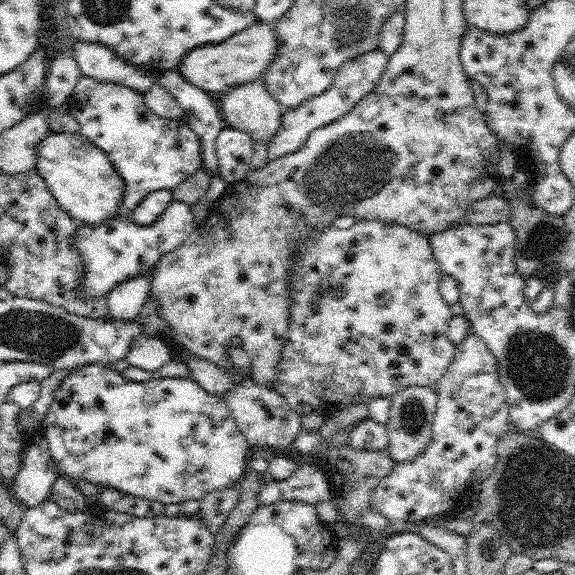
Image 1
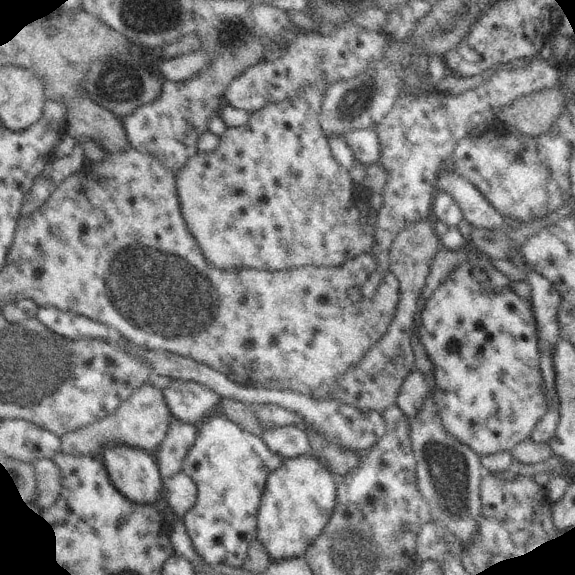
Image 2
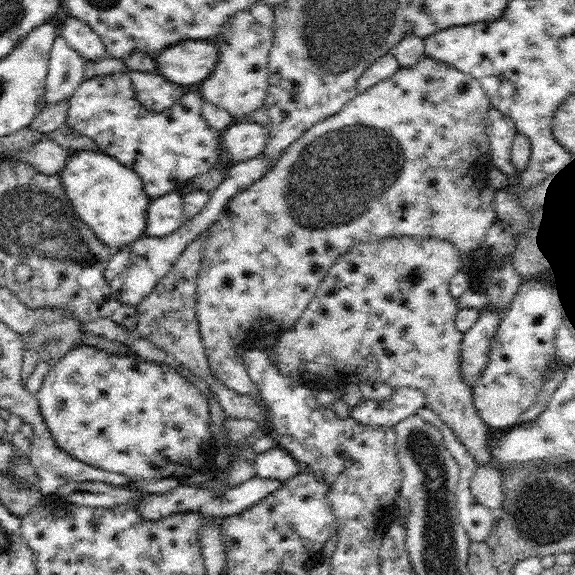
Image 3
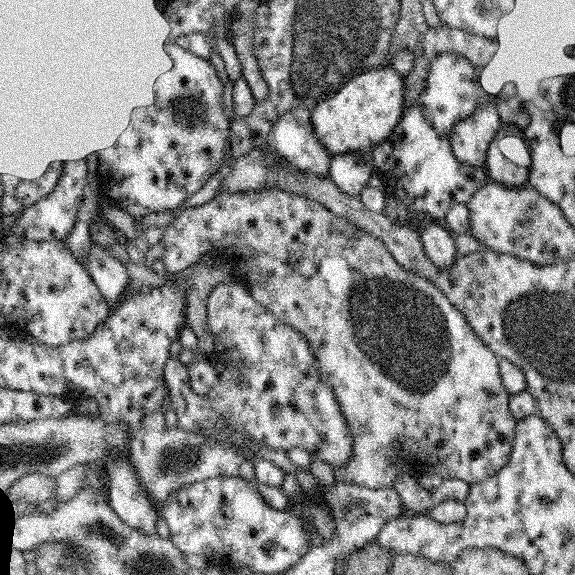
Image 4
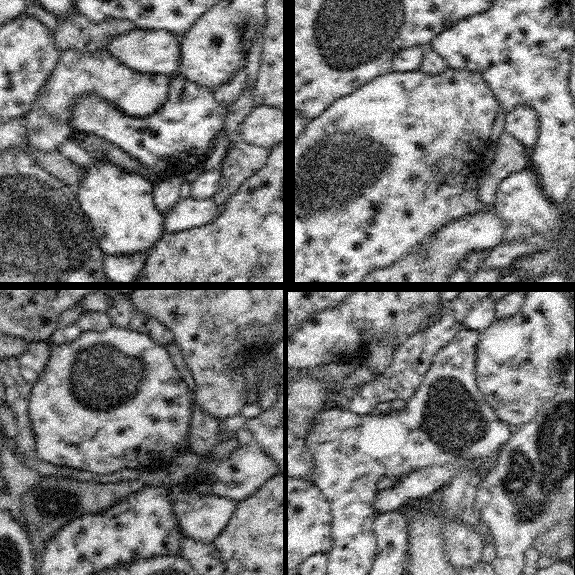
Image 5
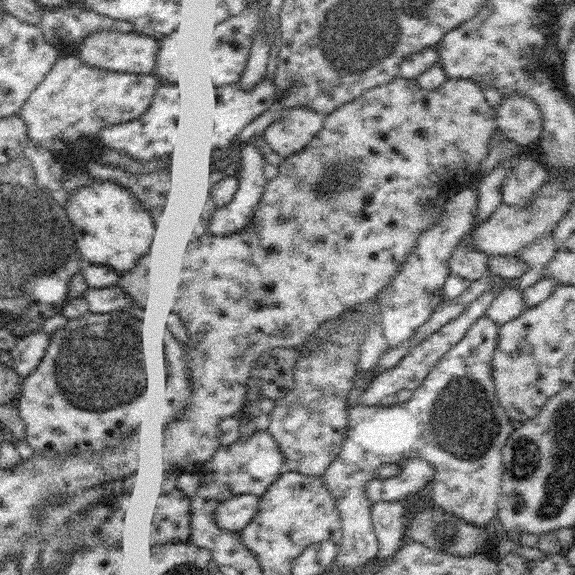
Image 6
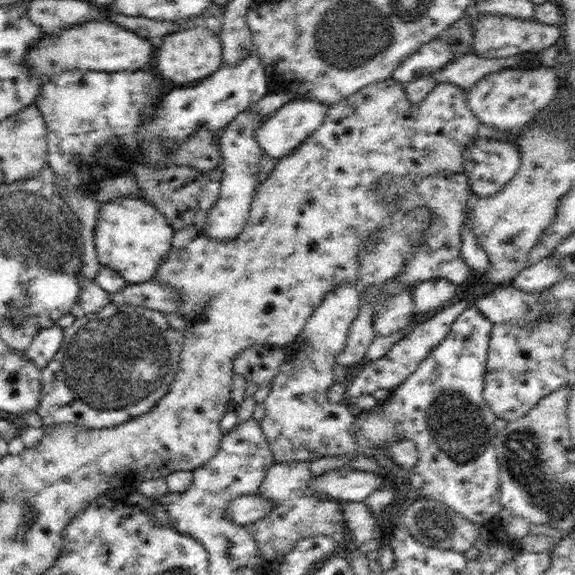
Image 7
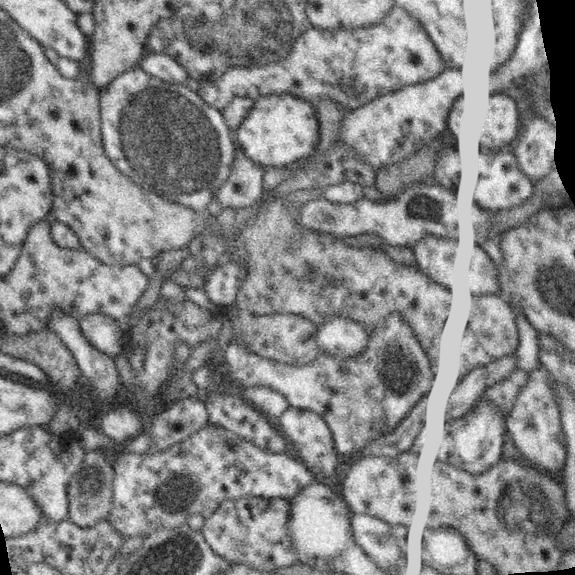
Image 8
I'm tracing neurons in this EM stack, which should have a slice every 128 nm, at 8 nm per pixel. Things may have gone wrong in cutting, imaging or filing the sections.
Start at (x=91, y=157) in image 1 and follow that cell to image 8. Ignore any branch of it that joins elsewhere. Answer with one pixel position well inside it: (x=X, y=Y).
(x=280, y=129)

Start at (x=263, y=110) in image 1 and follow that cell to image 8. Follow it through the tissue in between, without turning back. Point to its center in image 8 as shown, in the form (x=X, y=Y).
(x=493, y=124)

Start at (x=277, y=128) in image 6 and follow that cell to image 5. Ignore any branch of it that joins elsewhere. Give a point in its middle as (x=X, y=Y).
(x=266, y=127)

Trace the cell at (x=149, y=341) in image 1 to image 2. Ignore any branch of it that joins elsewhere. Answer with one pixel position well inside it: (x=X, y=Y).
(x=410, y=398)

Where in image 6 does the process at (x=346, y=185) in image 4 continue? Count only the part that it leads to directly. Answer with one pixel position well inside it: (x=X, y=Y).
(x=237, y=215)

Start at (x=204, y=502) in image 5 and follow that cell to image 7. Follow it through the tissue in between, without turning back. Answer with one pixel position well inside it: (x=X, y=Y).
(x=245, y=510)

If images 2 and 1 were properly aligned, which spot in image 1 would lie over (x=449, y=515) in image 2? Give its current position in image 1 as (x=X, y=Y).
(x=10, y=318)

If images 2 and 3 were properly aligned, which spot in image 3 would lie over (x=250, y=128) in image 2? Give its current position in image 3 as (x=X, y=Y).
(x=445, y=332)

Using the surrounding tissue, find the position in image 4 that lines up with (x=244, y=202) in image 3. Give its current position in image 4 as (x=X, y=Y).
(x=371, y=239)

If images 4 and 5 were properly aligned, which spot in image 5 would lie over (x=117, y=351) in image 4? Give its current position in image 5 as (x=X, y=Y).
(x=341, y=465)

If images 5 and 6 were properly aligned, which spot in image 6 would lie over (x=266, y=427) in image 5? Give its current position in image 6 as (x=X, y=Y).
(x=280, y=426)

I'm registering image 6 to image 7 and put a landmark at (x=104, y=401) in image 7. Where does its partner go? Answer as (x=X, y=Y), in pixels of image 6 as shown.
(x=95, y=400)

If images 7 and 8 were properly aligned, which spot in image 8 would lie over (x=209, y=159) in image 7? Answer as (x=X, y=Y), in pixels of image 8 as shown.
(x=385, y=178)

